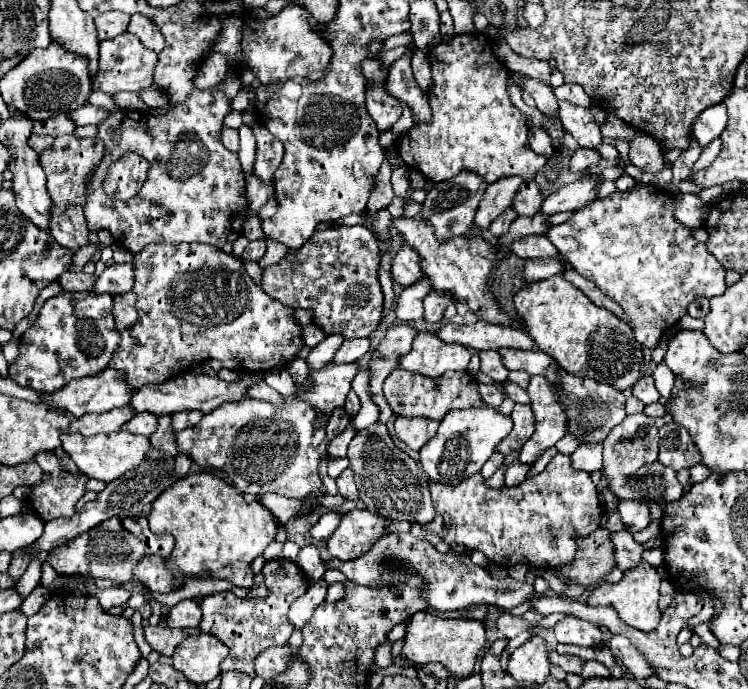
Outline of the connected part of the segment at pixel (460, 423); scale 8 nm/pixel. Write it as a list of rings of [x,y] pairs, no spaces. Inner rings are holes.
[[[472,407],[462,411],[450,411],[438,427],[438,433],[430,443],[420,449],[420,463],[430,479],[438,483],[456,485],[478,473],[486,459],[494,453],[494,447],[512,431],[512,419],[498,413],[494,407]]]

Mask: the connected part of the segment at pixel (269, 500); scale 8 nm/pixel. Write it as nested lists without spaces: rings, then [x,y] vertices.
[[[274,493],[262,495],[260,503],[266,509],[270,509],[280,519],[280,523],[286,523],[288,519],[298,517],[302,513],[302,507],[304,507],[302,499],[286,499],[286,497],[280,497],[280,495],[274,495]]]

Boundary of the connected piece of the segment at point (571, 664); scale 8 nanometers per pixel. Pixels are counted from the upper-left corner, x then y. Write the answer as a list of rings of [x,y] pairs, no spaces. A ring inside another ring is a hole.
[[[556,651],[550,653],[550,663],[554,665],[560,665],[566,673],[582,673],[582,667],[584,667],[584,659],[576,657],[576,655],[558,655]]]

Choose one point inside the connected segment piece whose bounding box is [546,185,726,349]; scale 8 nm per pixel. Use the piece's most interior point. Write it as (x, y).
(630, 244)

